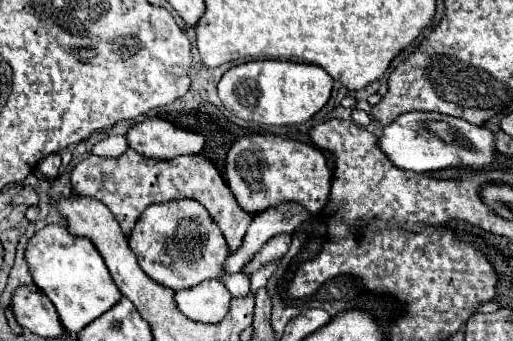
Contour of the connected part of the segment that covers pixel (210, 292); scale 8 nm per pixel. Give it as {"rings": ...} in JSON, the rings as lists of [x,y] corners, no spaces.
{"rings":[[[205,279],[191,289],[175,293],[177,309],[199,323],[219,323],[229,311],[229,301],[231,293],[215,279]]]}

